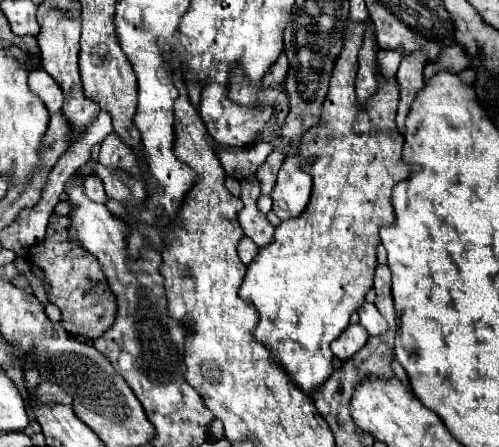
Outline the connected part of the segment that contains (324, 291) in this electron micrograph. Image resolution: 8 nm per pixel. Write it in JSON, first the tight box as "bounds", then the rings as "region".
{"bounds":[240,23,418,393],"region":[[[350,23],[344,29],[344,49],[336,59],[336,69],[332,69],[332,81],[328,87],[328,101],[324,101],[324,125],[314,125],[304,133],[296,153],[314,159],[306,165],[312,177],[312,197],[304,213],[296,219],[282,221],[276,227],[274,243],[260,249],[254,261],[248,265],[244,283],[240,287],[240,297],[256,307],[260,313],[254,337],[272,351],[274,357],[286,367],[290,379],[304,391],[312,393],[322,385],[334,371],[330,343],[348,327],[350,313],[354,313],[362,303],[368,289],[372,289],[376,271],[376,247],[380,243],[380,229],[394,223],[392,189],[396,183],[412,177],[418,165],[408,165],[402,157],[400,135],[396,127],[396,107],[398,107],[398,81],[396,77],[386,79],[378,67],[378,91],[366,101],[358,103],[354,81],[358,73],[358,49],[364,41],[366,23]]]}

